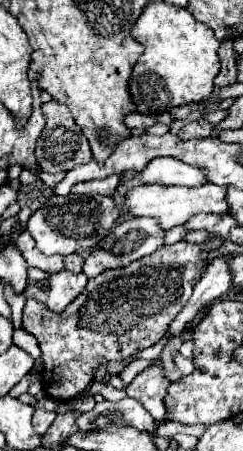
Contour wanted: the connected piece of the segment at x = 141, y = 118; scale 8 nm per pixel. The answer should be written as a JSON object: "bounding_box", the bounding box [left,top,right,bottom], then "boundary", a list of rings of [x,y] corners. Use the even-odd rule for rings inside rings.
{"bounding_box":[125,113,157,129],"boundary":[[[131,113],[131,115],[127,115],[125,123],[127,123],[127,127],[129,127],[129,129],[147,129],[147,127],[155,125],[155,123],[157,123],[157,119],[155,119],[153,115],[141,115],[141,113]]]}

